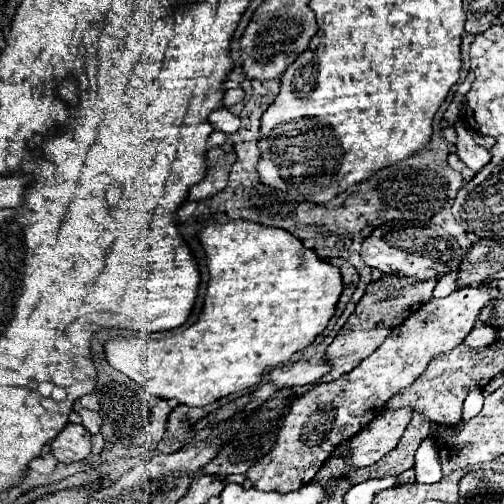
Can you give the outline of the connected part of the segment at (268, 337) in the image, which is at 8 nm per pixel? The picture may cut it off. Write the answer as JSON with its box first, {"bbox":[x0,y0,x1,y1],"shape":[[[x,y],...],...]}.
{"bbox":[103,220,343,406],"shape":[[[229,220],[225,224],[213,224],[213,226],[205,226],[201,234],[197,234],[203,250],[205,250],[205,262],[207,262],[207,270],[209,270],[209,284],[207,284],[207,294],[205,294],[205,300],[203,300],[203,308],[199,312],[199,318],[193,326],[189,328],[181,328],[181,330],[175,330],[171,332],[169,336],[163,336],[163,338],[127,338],[127,336],[115,336],[111,340],[107,340],[103,344],[105,348],[105,356],[107,356],[107,362],[123,372],[125,376],[129,376],[133,382],[137,382],[141,388],[145,388],[149,394],[153,396],[159,396],[159,398],[175,398],[179,404],[187,404],[187,406],[207,406],[227,394],[233,394],[233,392],[241,392],[245,388],[251,388],[255,384],[261,382],[263,374],[267,374],[271,368],[277,368],[281,366],[283,362],[287,362],[295,352],[303,350],[305,346],[309,346],[329,324],[329,318],[333,316],[335,312],[335,304],[341,296],[341,290],[343,290],[343,280],[341,280],[341,274],[339,274],[339,268],[321,260],[313,250],[305,248],[301,240],[297,240],[295,236],[289,236],[289,232],[281,232],[281,228],[265,228],[263,224],[253,224],[251,220]]]}

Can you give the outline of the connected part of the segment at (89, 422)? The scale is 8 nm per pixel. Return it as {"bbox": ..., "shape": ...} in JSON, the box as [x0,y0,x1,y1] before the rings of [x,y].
{"bbox":[79,408,101,434],"shape":[[[83,408],[83,410],[79,412],[79,416],[81,416],[81,424],[83,424],[91,434],[97,434],[97,432],[101,430],[101,418],[99,418],[97,412]]]}

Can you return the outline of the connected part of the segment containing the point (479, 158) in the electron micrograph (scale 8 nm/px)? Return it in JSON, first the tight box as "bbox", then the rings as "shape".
{"bbox":[455,120,491,172],"shape":[[[463,120],[455,122],[455,132],[457,132],[457,142],[455,142],[455,154],[459,156],[461,162],[465,162],[473,172],[479,172],[489,160],[491,154],[489,150],[481,148],[475,144],[473,136],[475,132],[471,128],[467,128],[467,124]]]}

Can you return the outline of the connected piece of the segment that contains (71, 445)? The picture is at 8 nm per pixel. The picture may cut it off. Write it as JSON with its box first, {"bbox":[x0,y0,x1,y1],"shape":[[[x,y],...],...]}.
{"bbox":[49,422,91,462],"shape":[[[69,422],[49,446],[59,462],[79,462],[91,452],[91,434],[81,424]]]}

